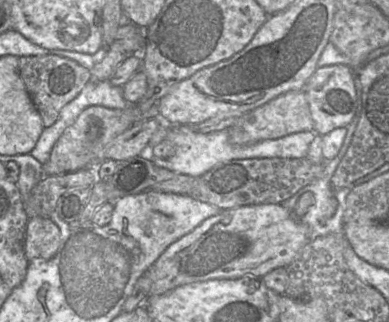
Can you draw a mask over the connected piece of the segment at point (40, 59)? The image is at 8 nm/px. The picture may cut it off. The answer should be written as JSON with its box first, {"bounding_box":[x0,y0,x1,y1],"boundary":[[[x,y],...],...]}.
{"bounding_box":[18,56,91,128],"boundary":[[[56,56],[19,57],[18,71],[26,90],[38,110],[44,128],[53,125],[62,108],[71,102],[91,80],[91,71],[73,60]]]}

